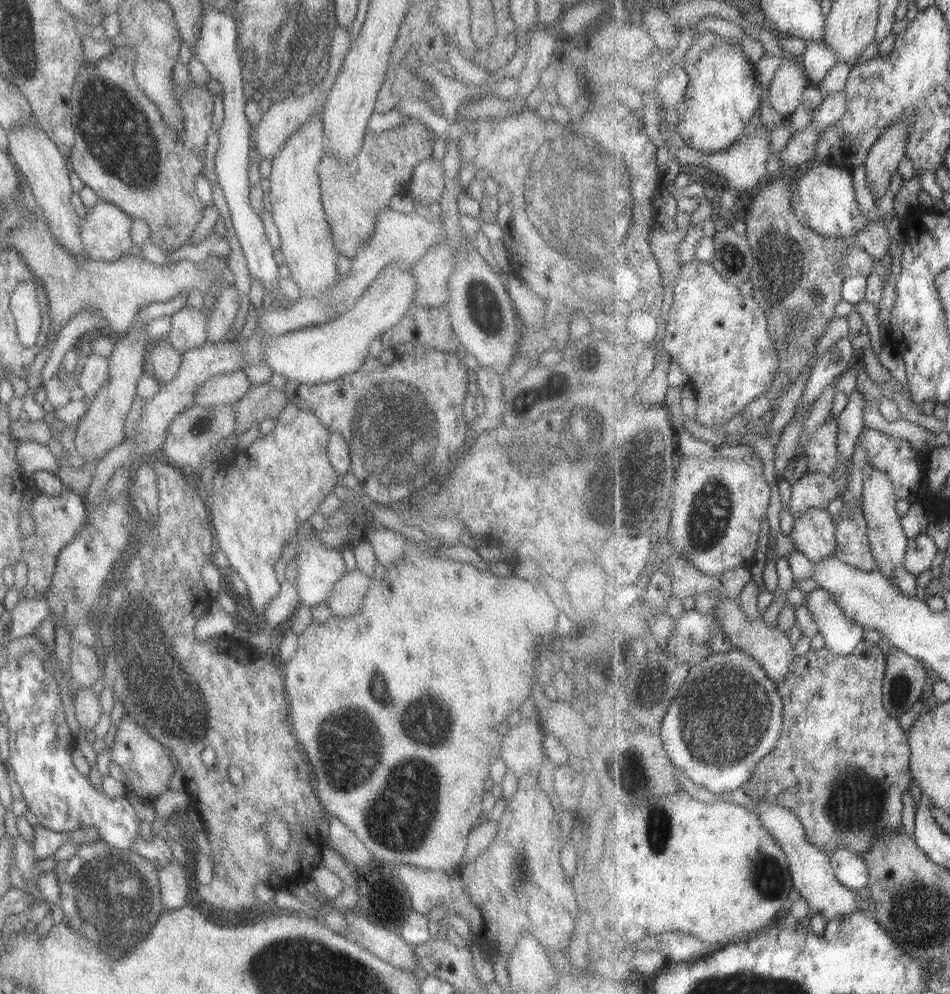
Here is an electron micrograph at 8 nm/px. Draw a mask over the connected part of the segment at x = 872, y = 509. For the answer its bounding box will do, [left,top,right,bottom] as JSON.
[862,468,909,584]

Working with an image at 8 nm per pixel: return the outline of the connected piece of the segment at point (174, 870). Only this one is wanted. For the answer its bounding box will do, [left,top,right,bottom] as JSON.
[157,861,187,911]

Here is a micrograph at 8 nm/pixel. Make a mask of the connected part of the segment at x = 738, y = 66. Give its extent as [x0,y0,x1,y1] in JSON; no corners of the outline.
[678,32,763,157]

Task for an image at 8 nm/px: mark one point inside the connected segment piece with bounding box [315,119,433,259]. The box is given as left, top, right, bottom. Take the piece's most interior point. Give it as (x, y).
(352, 193)

